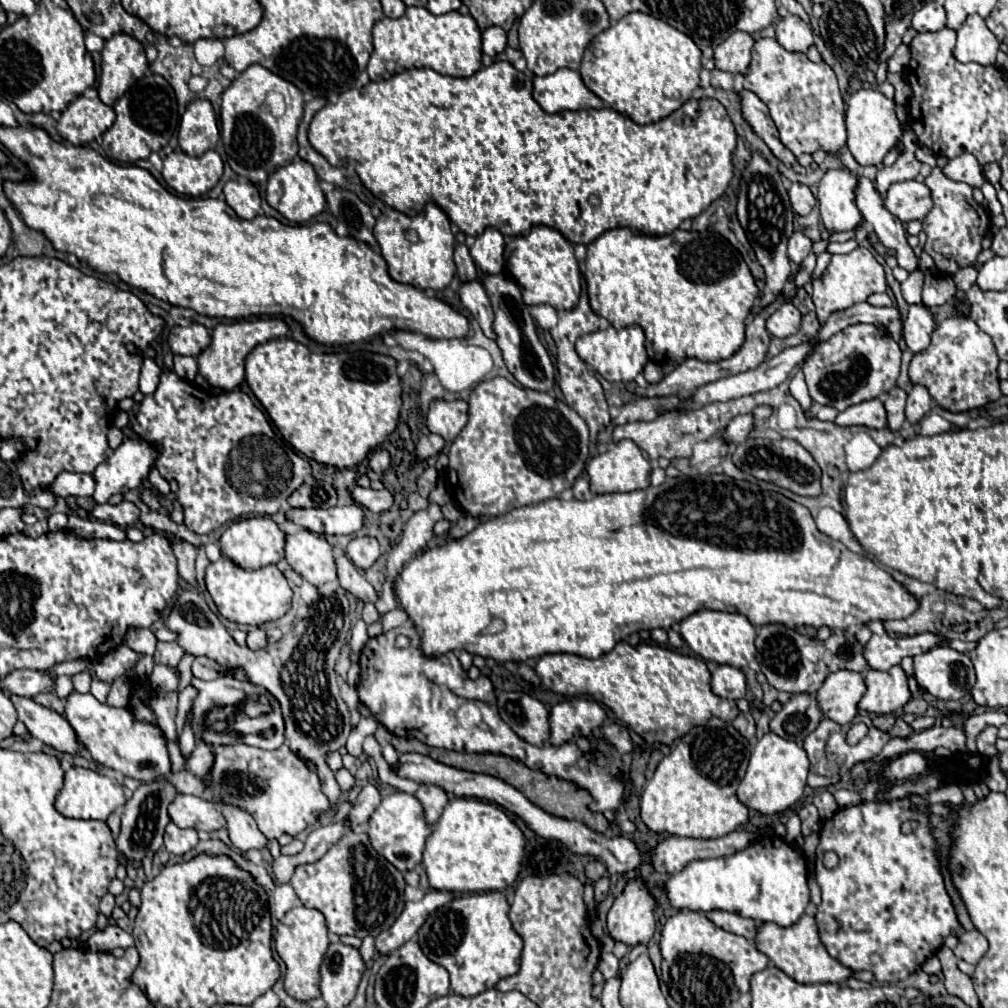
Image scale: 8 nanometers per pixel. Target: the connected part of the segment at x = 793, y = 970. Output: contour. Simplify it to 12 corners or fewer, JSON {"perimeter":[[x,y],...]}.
{"perimeter":[[813,916],[759,924],[755,948],[799,984],[843,982]]}

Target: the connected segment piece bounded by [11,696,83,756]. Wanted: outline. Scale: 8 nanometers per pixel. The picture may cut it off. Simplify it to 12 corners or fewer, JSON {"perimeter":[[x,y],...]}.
{"perimeter":[[11,696],[19,720],[43,744],[77,756],[71,724],[31,698]]}

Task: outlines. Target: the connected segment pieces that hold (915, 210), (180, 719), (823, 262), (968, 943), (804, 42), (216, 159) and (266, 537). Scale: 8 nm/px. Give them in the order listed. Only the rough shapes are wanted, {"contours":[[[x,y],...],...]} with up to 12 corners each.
{"contours":[[[917,180],[895,182],[885,208],[903,224],[923,220],[931,192]],[[191,685],[179,694],[175,718],[178,737],[197,690]],[[824,251],[817,257],[816,267],[811,275],[815,280],[823,274],[831,259]],[[963,932],[953,950],[957,958],[977,964],[987,952],[987,938]],[[799,16],[775,24],[777,42],[791,52],[807,52],[811,28]],[[177,150],[161,174],[175,192],[203,196],[219,182],[215,150],[195,158]],[[271,518],[233,522],[219,538],[225,558],[259,570],[283,558]]]}

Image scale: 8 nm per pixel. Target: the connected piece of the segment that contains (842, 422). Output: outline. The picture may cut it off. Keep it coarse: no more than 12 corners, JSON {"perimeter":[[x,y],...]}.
{"perimeter":[[881,400],[839,412],[837,426],[881,430],[887,414]]}

